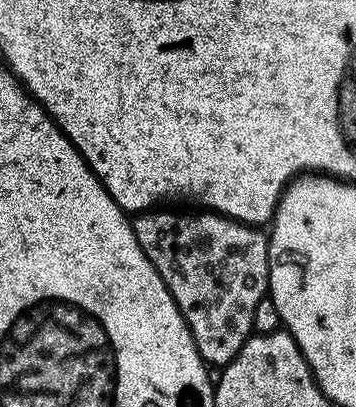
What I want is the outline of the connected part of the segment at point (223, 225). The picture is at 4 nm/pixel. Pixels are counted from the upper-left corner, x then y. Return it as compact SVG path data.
M166 210L139 212L133 217L132 223L134 225L134 233L136 234L136 242L140 242L140 250L144 250L148 262L152 262L152 266L156 266L156 270L160 274L164 286L168 286L168 290L172 294L172 298L176 302L176 306L180 310L180 314L192 334L194 345L202 356L202 359L210 366L214 366L214 364L218 364L217 366L228 365L232 362L232 358L236 358L236 354L240 354L244 342L250 339L254 332L252 314L256 314L257 304L267 299L268 296L268 289L270 287L270 242L267 233L261 227L252 224L242 224L238 220L221 216L219 212L202 210L197 213L199 216L181 216L178 212L162 211Z

